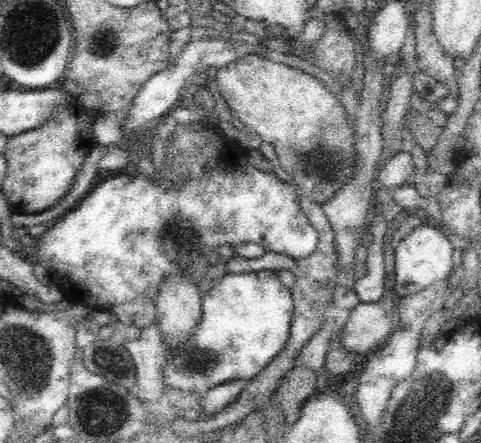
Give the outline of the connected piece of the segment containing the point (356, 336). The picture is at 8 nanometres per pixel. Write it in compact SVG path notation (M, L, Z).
M380 301L358 303L343 326L341 341L348 352L366 354L370 349L383 346L393 330L392 314Z

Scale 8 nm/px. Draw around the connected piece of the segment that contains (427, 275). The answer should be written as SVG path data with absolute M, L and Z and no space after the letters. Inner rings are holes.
M424 222L413 226L403 237L399 238L399 244L395 248L395 277L396 283L393 289L394 294L400 297L420 292L424 288L430 287L436 280L448 279L454 262L452 252L454 247L448 236L437 230L437 226L432 222Z

